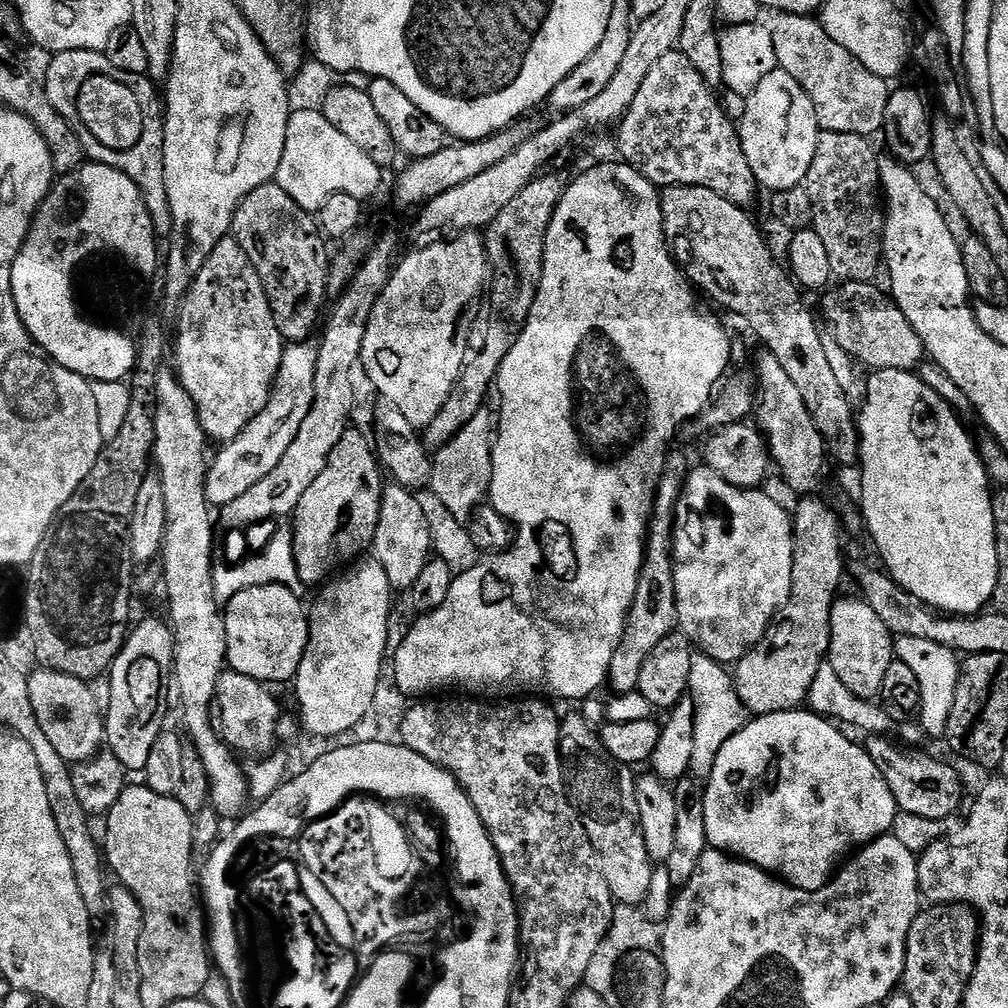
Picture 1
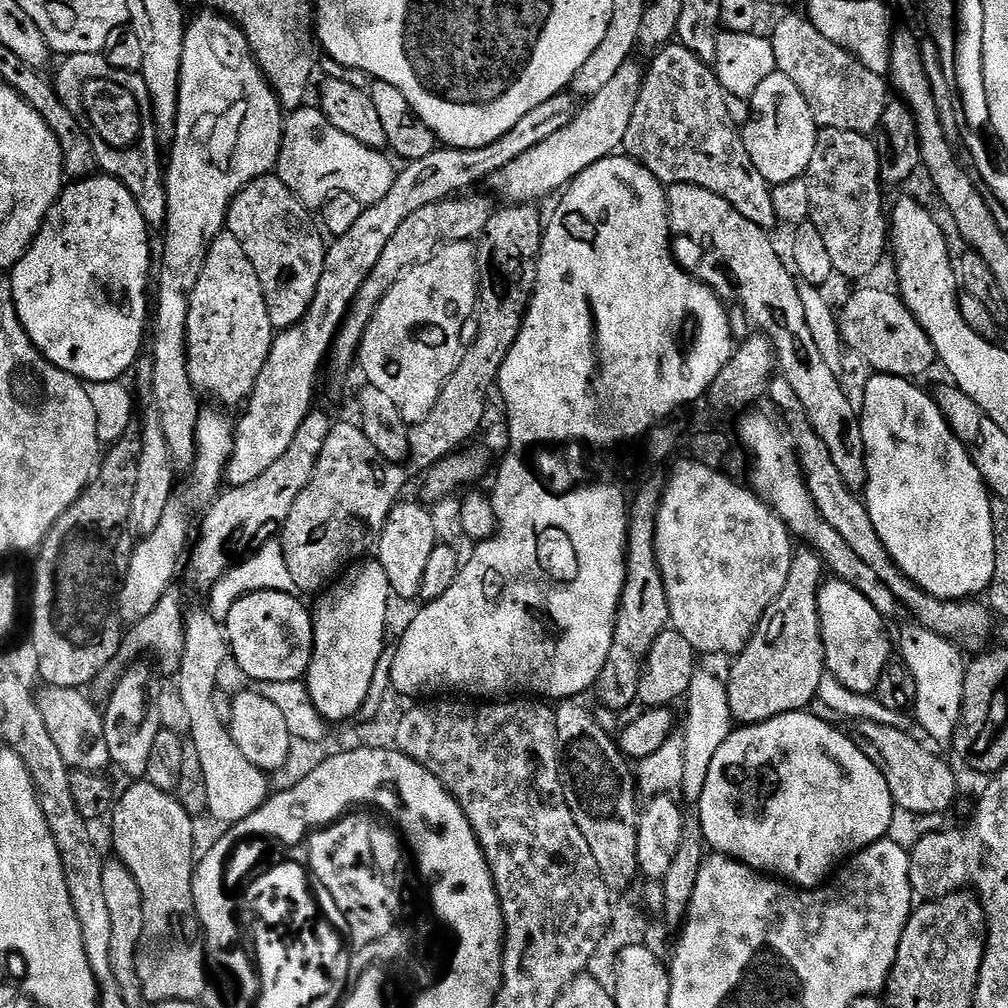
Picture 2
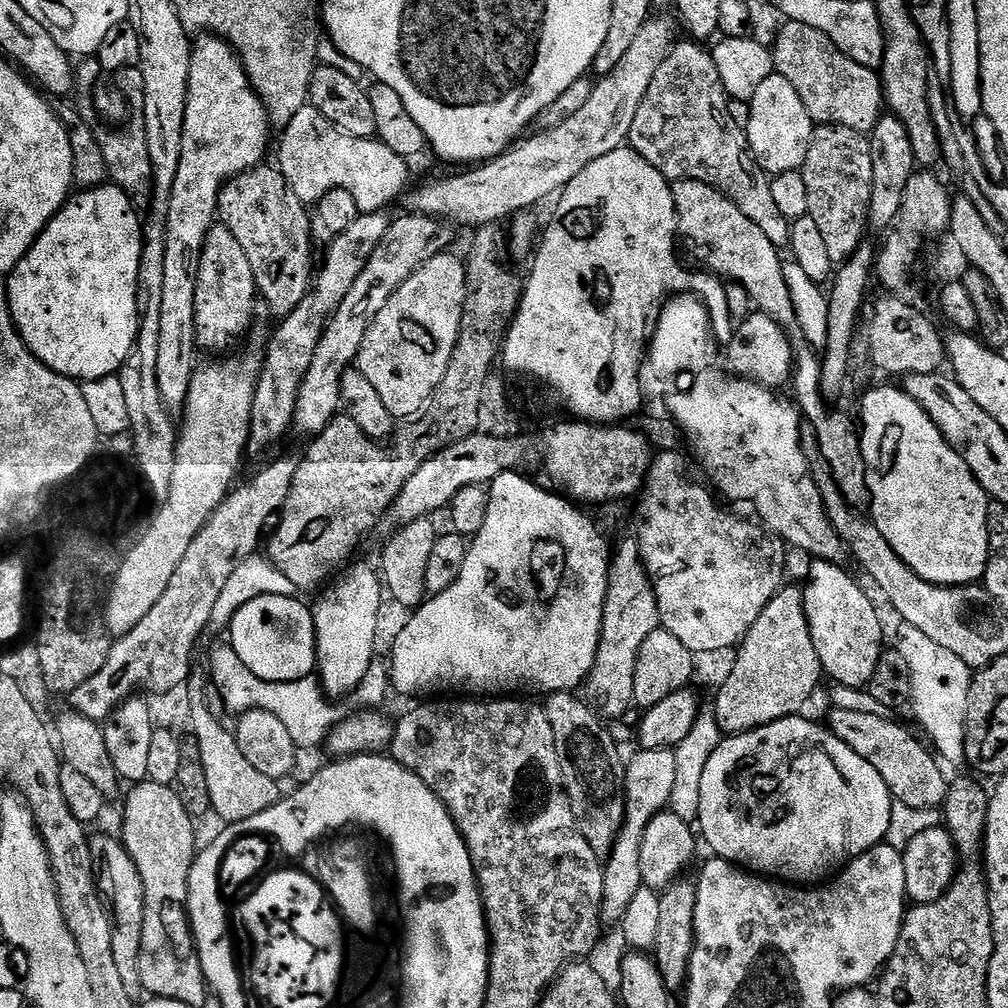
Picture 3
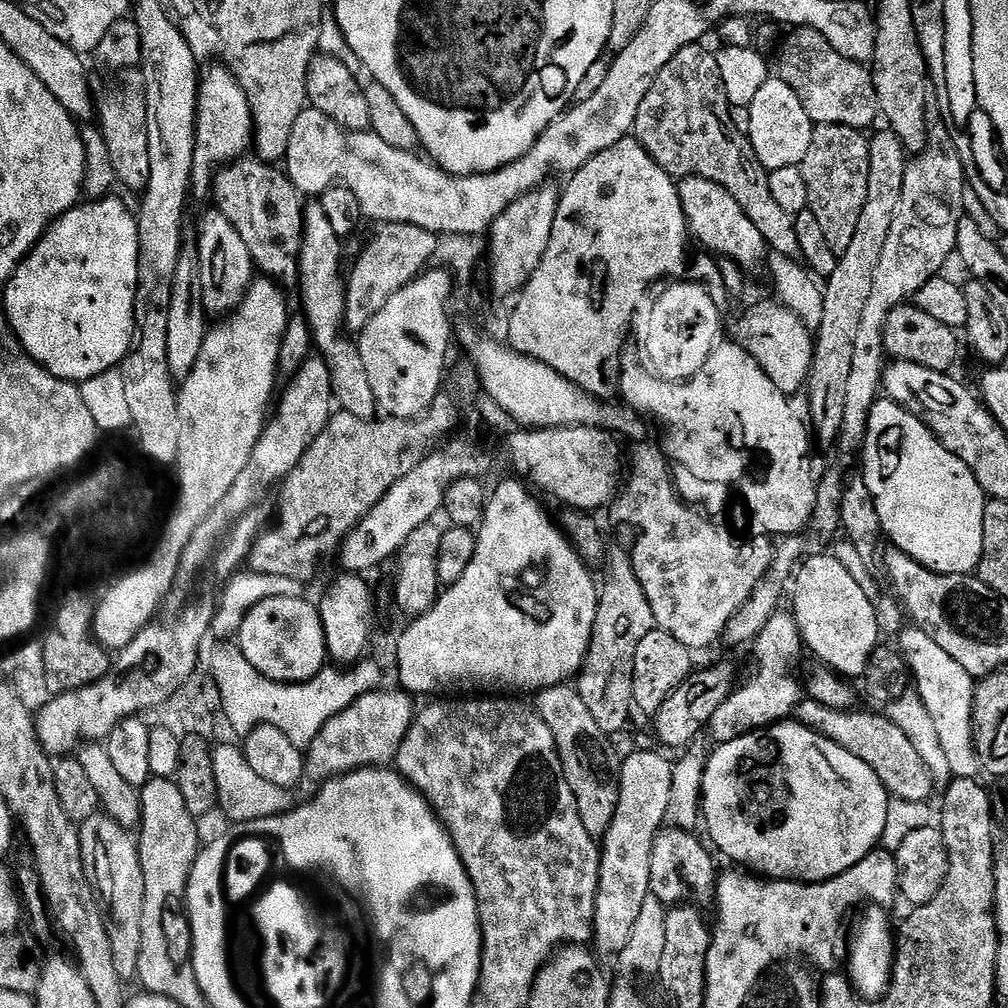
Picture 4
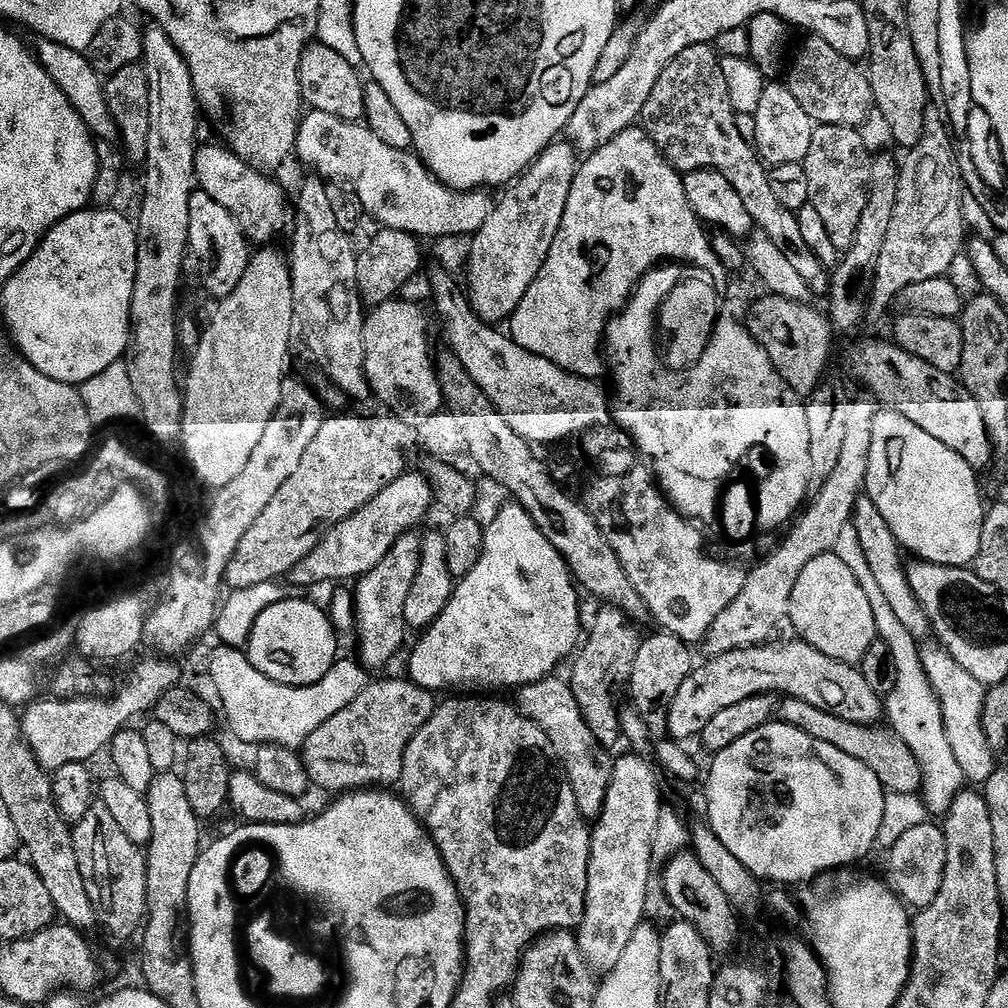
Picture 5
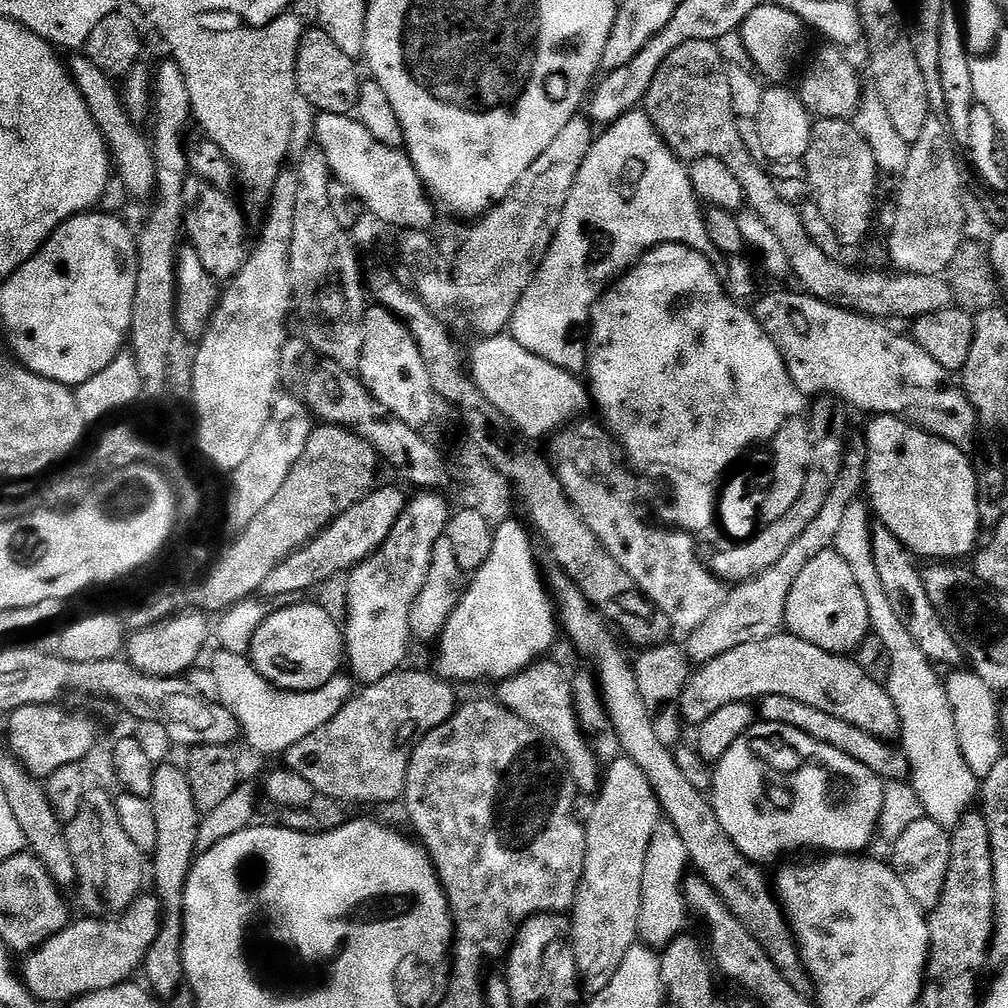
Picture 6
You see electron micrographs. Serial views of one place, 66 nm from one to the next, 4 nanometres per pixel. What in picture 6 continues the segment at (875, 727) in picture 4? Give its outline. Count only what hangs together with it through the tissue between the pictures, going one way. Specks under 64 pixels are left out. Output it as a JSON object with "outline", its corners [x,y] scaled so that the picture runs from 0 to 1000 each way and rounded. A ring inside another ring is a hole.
{"outline":[[[777,688],[757,690],[752,695],[752,710],[757,717],[775,718],[784,720],[788,724],[796,724],[796,728],[819,740],[827,740],[827,744],[835,744],[835,748],[847,752],[847,756],[855,756],[859,764],[867,764],[867,768],[878,776],[893,776],[902,769],[901,754],[888,737],[859,728],[857,724],[843,720],[843,716],[835,716],[835,712],[827,712],[827,708],[819,708],[819,704],[808,704],[808,700],[800,700],[800,696],[792,696],[792,692],[780,692]]]}

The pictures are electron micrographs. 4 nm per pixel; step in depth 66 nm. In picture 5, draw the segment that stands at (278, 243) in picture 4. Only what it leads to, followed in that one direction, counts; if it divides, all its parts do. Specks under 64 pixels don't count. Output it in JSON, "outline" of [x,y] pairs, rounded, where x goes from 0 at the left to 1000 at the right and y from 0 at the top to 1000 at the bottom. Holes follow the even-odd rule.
{"outline":[[[206,143],[203,147],[201,144],[194,148],[194,182],[197,189],[208,192],[212,200],[224,204],[251,243],[269,243],[282,229],[285,231],[291,225],[291,199],[282,191],[274,177],[249,167],[231,153],[229,146],[219,143]]]}

